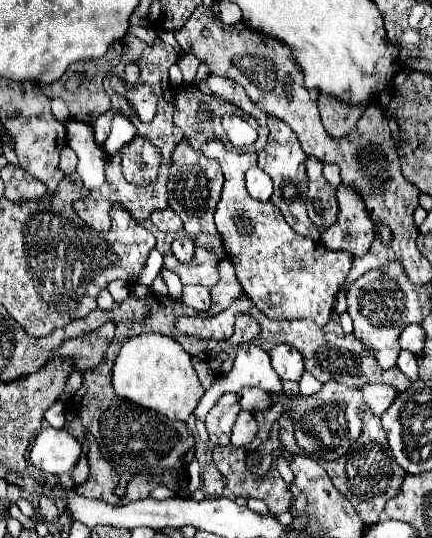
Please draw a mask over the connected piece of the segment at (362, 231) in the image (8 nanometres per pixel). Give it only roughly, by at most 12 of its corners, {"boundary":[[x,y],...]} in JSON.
{"boundary":[[340,183],[338,223],[322,233],[332,251],[364,255],[374,223],[354,187]]}

